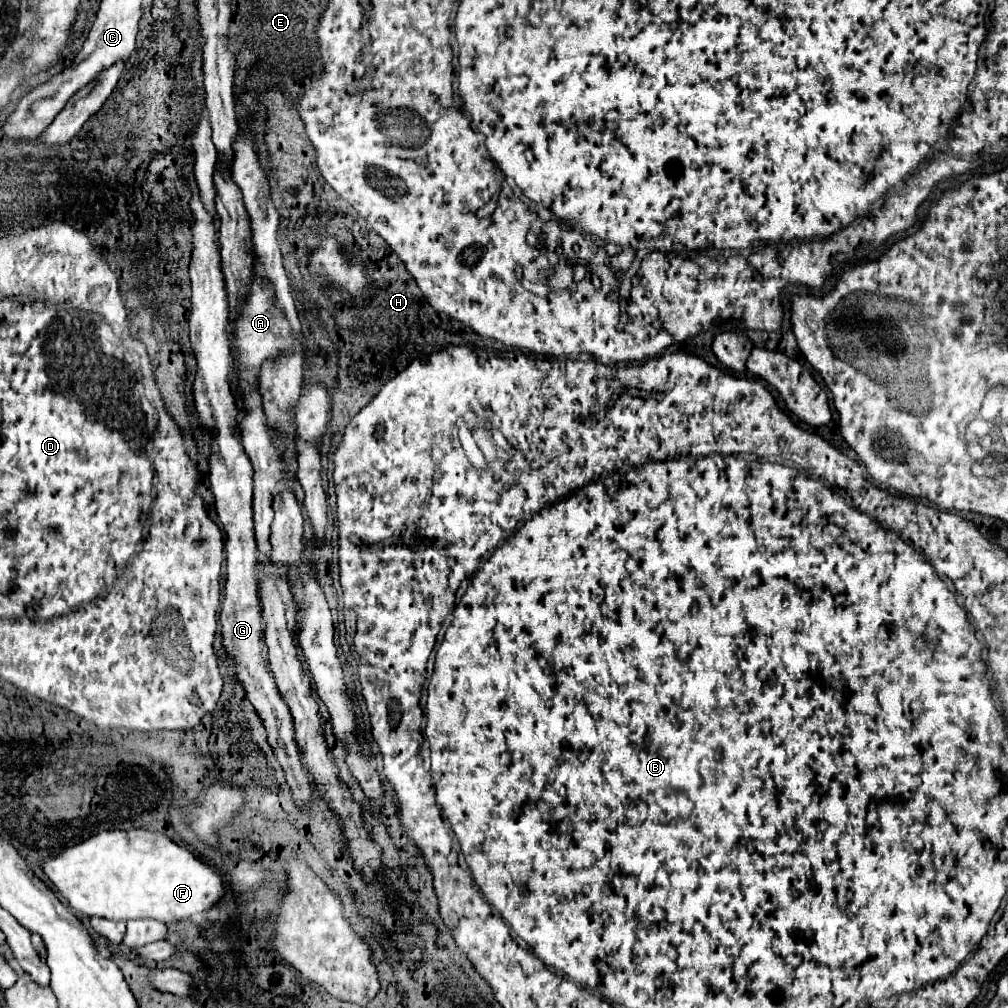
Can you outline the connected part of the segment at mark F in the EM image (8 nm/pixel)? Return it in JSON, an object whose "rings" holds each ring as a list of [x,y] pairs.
{"rings":[[[148,829],[102,831],[46,861],[44,873],[74,911],[116,921],[182,921],[214,907],[226,895],[222,877],[208,863],[164,833]]]}

